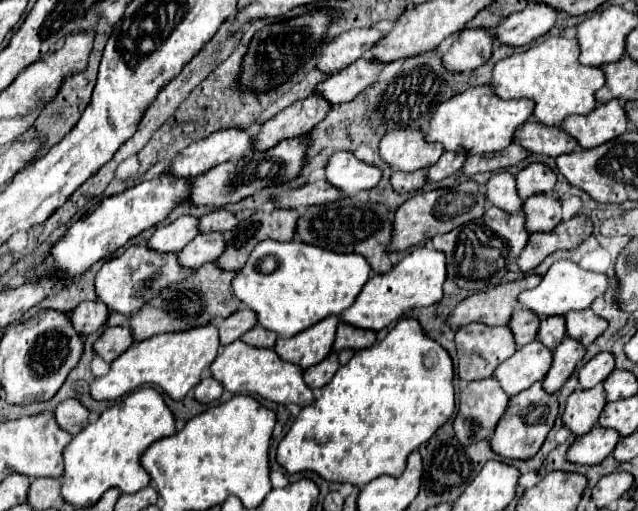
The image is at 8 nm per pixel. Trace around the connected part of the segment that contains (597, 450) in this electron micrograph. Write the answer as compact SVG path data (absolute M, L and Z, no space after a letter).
M594 426L588 434L578 436L578 440L568 450L568 460L576 464L600 464L608 454L612 454L620 434L616 430L604 430L602 426Z

